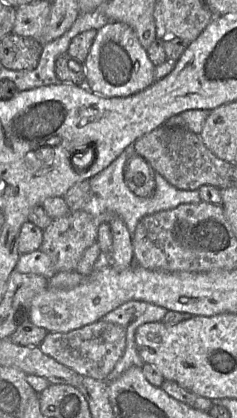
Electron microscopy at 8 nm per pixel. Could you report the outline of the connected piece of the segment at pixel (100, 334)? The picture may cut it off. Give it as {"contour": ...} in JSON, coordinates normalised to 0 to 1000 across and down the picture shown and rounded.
{"contour":[[[422,763],[291,794],[203,794],[165,833],[186,847],[346,900],[443,909],[519,849],[527,828],[523,785],[498,775]]]}

